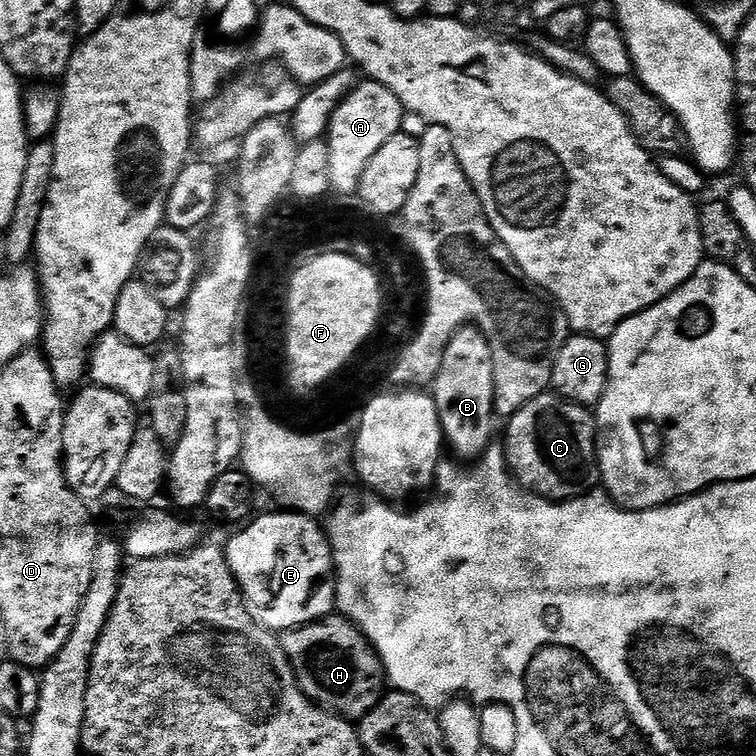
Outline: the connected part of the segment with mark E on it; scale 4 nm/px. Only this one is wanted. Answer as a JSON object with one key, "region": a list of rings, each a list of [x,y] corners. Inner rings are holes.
{"region":[[[275,511],[249,519],[239,529],[241,532],[226,544],[226,555],[254,619],[268,631],[283,634],[333,615],[336,557],[329,533],[320,529],[319,519],[303,512]]]}

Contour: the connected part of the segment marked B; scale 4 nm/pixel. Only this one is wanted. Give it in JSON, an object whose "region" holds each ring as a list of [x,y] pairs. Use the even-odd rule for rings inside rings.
{"region":[[[475,326],[459,328],[450,338],[440,359],[440,369],[430,385],[430,395],[438,406],[438,418],[447,447],[464,462],[484,455],[493,443],[494,358],[490,342]]]}

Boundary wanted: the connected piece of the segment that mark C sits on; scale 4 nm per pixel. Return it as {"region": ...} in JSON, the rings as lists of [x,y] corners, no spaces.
{"region":[[[549,390],[526,402],[522,410],[507,417],[508,429],[504,432],[502,447],[504,456],[508,459],[508,471],[512,479],[536,496],[544,500],[575,500],[577,496],[587,496],[592,488],[601,483],[600,458],[598,455],[598,433],[596,430],[596,417],[583,404],[576,404],[564,396],[557,396]]]}

